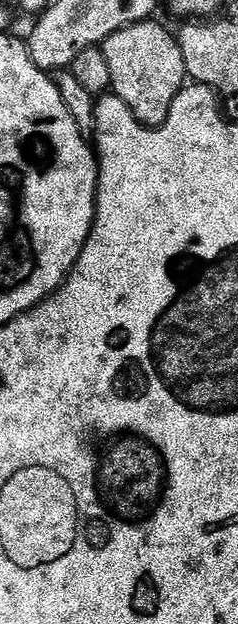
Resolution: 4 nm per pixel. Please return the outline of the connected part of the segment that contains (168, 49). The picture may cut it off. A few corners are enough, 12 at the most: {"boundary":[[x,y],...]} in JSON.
{"boundary":[[158,20],[101,48],[112,93],[137,122],[168,120],[188,82],[177,37]]}

